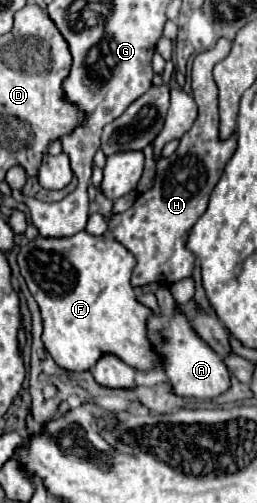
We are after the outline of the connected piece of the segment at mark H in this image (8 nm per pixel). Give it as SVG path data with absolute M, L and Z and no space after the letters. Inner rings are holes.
M221 38L213 48L201 52L193 60L191 88L193 98L199 106L199 116L195 124L183 134L179 148L169 158L157 160L153 188L143 192L129 210L113 214L109 218L109 232L117 242L121 242L137 260L131 276L131 284L175 284L189 278L193 272L195 256L187 250L187 236L199 216L205 212L209 194L213 192L217 180L223 174L225 164L235 152L237 134L227 140L219 140L219 114L217 114L217 84L213 80L213 66L221 62L231 50L231 42ZM159 178L159 180L157 180Z

